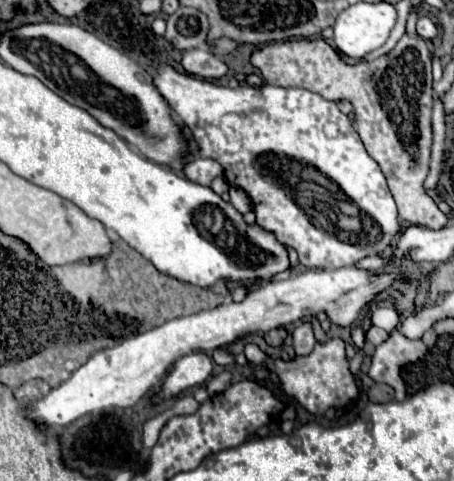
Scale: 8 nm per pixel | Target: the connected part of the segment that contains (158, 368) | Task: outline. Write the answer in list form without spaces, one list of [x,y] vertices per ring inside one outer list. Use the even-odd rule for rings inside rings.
[[[340,267],[334,271],[308,269],[286,281],[274,281],[264,287],[256,287],[242,303],[228,303],[216,309],[200,311],[196,315],[178,317],[146,333],[124,339],[116,347],[96,351],[66,381],[52,387],[44,397],[30,399],[24,405],[24,415],[34,425],[44,427],[46,431],[56,431],[98,409],[132,407],[154,385],[160,383],[166,371],[182,355],[194,351],[214,351],[250,333],[268,333],[270,329],[296,323],[316,313],[326,313],[328,321],[338,327],[350,327],[370,307],[370,303],[374,303],[382,293],[388,291],[388,287],[392,287],[394,281],[404,281],[410,285],[410,275],[358,267]]]

